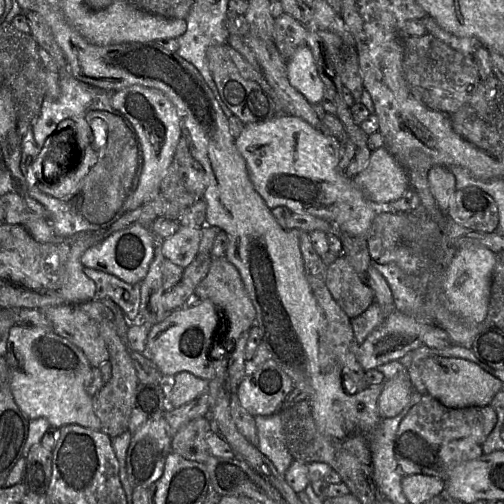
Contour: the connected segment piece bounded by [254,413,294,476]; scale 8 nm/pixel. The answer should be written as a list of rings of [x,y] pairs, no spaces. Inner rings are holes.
[[[280,413],[270,416],[255,416],[258,450],[268,458],[277,472],[285,476],[294,458],[285,441],[284,422]]]

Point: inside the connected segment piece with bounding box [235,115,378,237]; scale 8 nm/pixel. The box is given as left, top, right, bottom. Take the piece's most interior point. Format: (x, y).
(291, 164)

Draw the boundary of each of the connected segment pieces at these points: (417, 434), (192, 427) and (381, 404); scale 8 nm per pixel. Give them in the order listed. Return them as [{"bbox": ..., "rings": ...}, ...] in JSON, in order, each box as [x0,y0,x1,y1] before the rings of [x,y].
[{"bbox":[394,393,497,481],"rings":[[[429,393],[401,421],[394,454],[402,476],[430,475],[446,481],[457,465],[483,455],[482,445],[497,422],[491,405],[449,408]]]},{"bbox":[172,416,212,463],"rings":[[[209,416],[189,421],[172,437],[172,451],[187,460],[204,463],[210,455],[206,442],[207,434],[212,431]]]},{"bbox":[378,371,414,418],"rings":[[[403,371],[383,384],[378,400],[379,413],[382,418],[394,418],[410,402],[414,388],[407,371]]]}]

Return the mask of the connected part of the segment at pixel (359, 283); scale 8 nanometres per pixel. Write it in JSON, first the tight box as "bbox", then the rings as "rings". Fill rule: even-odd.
{"bbox":[326,255,375,319],"rings":[[[344,255],[327,267],[326,286],[350,319],[361,315],[375,302],[375,294]]]}

